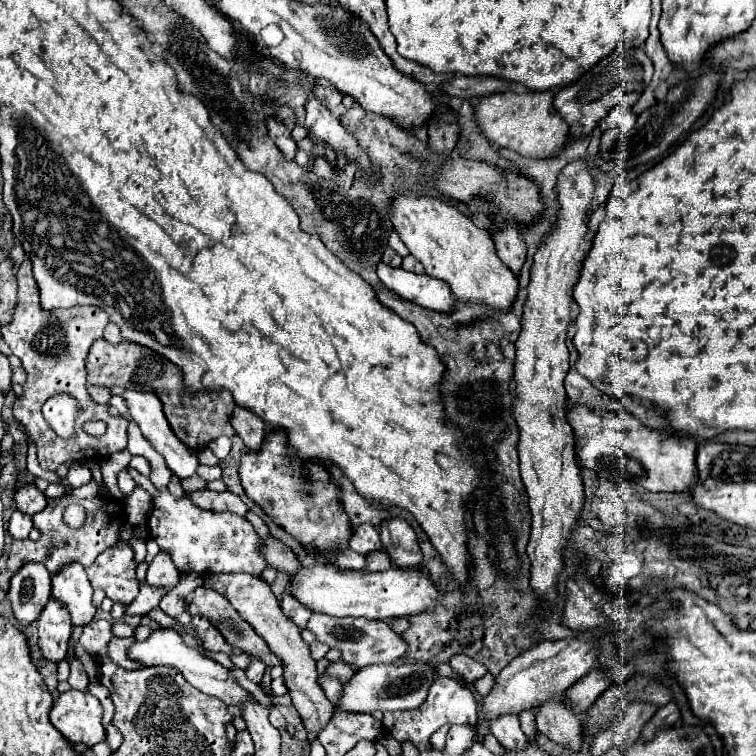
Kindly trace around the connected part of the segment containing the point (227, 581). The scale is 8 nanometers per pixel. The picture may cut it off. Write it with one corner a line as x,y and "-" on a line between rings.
248,573
214,575
214,577
208,577
204,581
204,585
222,593
234,605
234,609
240,613
240,617
244,621
248,621
260,637
264,637
270,651
274,651
274,655
282,661
284,685
288,687
288,695
292,697
294,707
300,713
306,731
318,735
318,731
322,731
322,727
326,727
326,723
330,723
330,719
334,717
334,703
328,701
322,687
318,685
316,661
310,655
310,647
302,641
298,627
294,627
294,623
290,623
290,619
286,619
282,615
282,609
278,605
276,595
270,589
270,585
262,577
254,577

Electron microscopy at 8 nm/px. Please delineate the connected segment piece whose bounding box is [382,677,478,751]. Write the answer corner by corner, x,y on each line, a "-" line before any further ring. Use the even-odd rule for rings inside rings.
438,677
434,685
430,687
428,699
422,707
418,707
416,711
386,711
382,723
388,735
392,735
398,743
412,741
420,751
428,751
432,747
430,737
440,727
478,723
478,703
474,699
474,691
466,683
450,679
450,677

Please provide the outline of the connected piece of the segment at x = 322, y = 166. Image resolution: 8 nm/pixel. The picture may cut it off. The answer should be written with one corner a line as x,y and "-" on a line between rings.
322,155
314,159
312,171
314,171
316,175
320,175
320,177
328,177
328,179
332,179
332,177
334,177
334,169
332,169
332,167
330,167
330,163
326,161
326,157
322,157

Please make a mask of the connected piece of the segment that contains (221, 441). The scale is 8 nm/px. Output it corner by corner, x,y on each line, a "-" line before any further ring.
218,437
218,439
210,441
206,447
222,461
222,459
226,459
226,455
230,451
230,437

